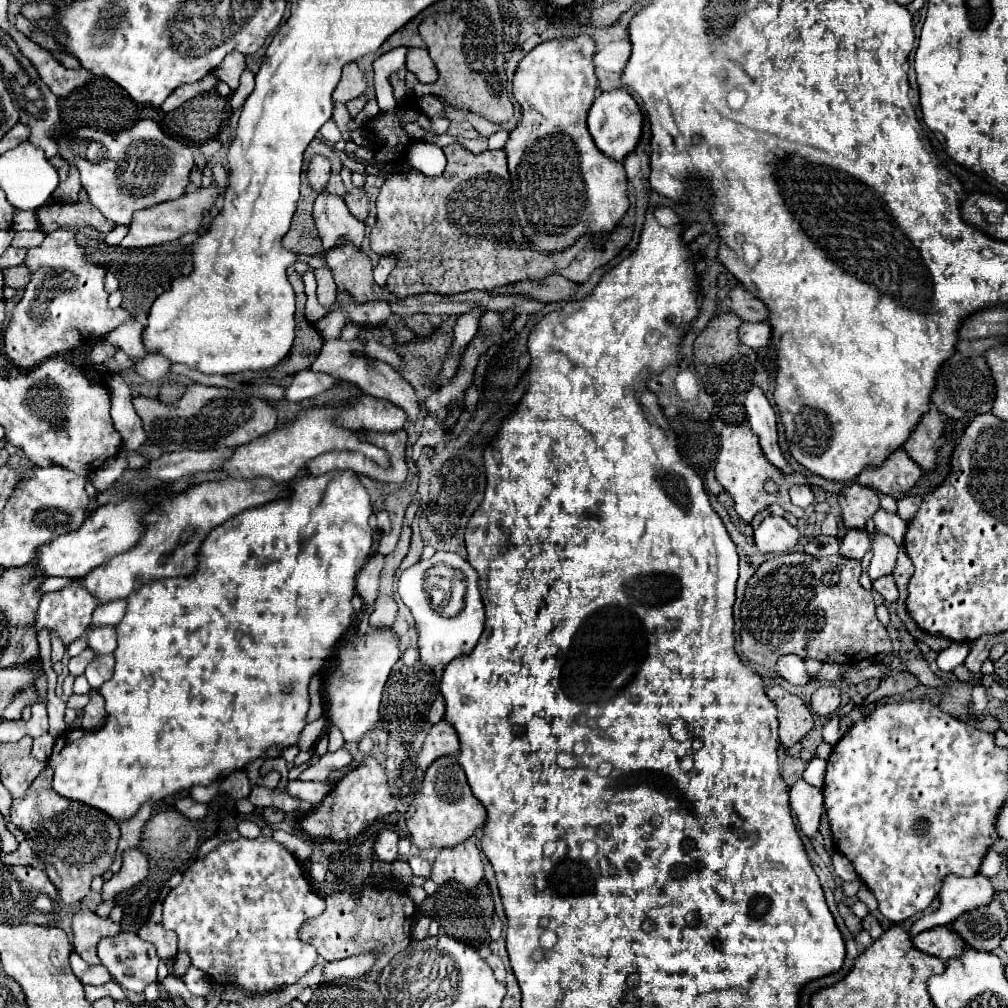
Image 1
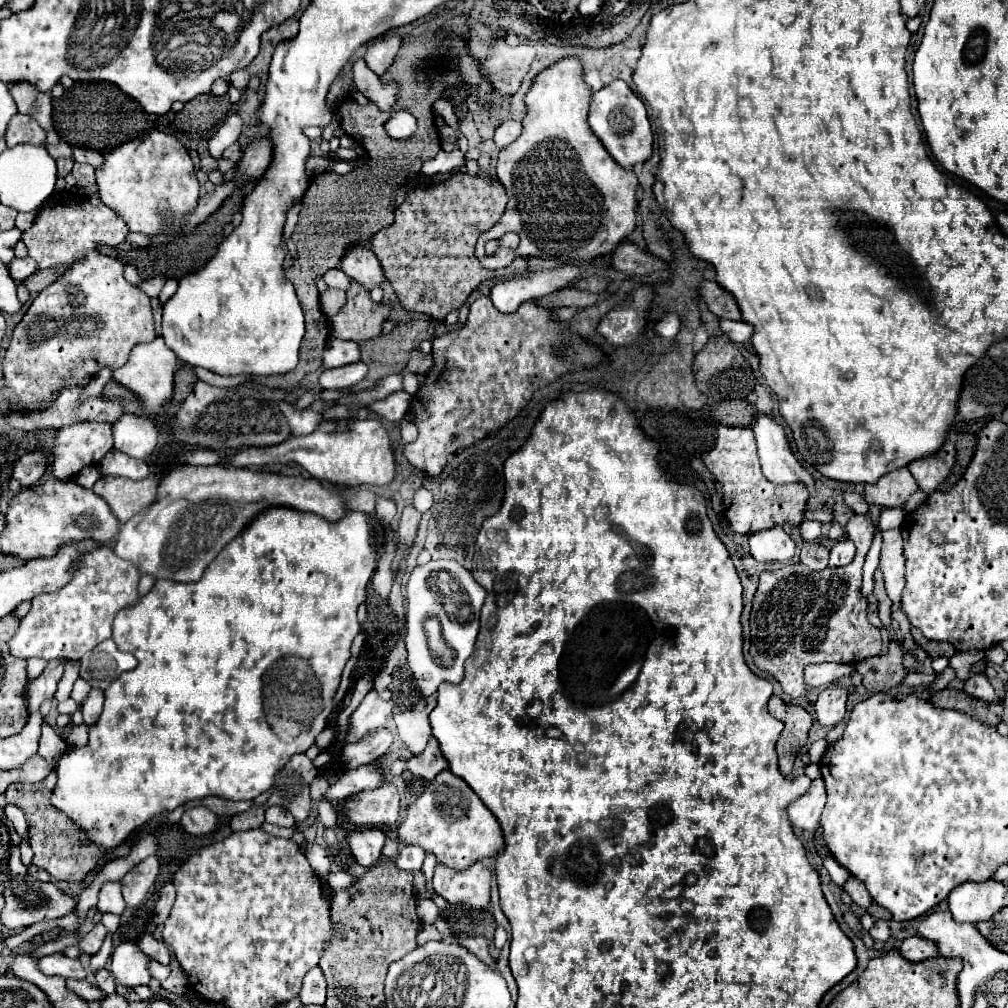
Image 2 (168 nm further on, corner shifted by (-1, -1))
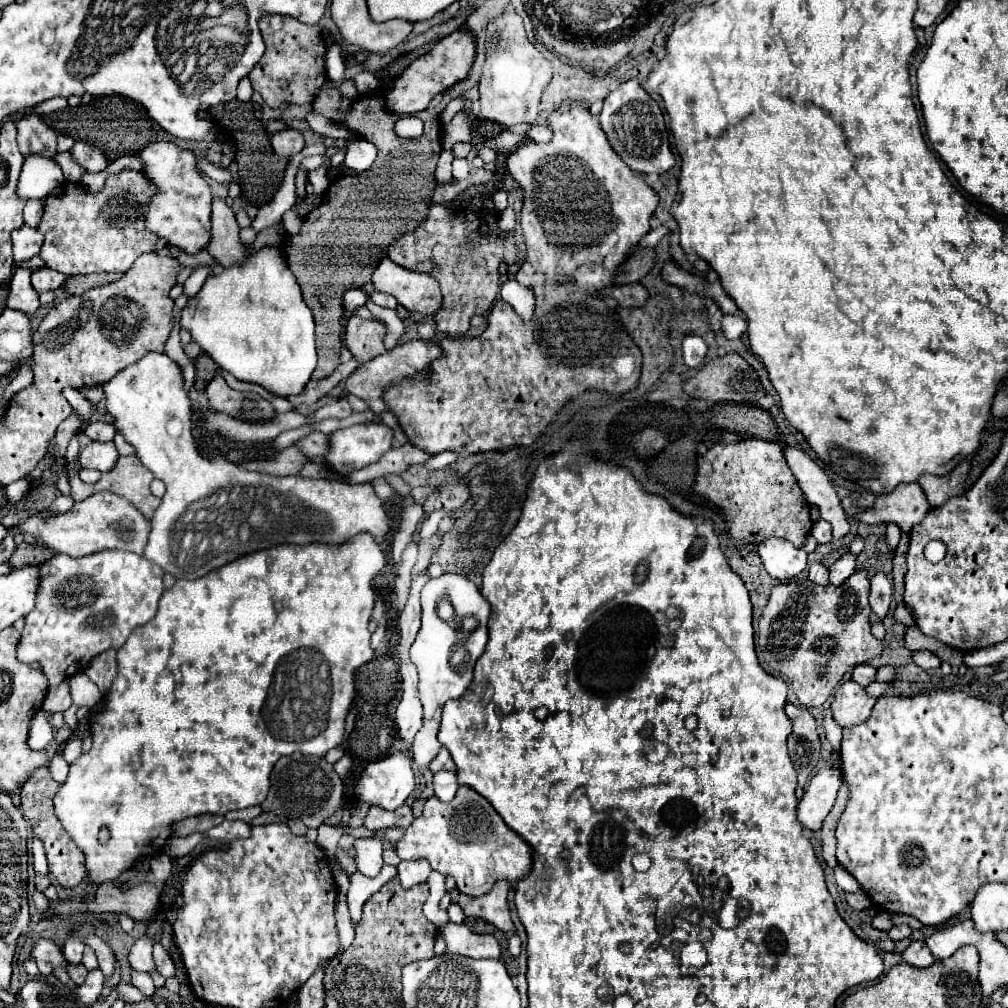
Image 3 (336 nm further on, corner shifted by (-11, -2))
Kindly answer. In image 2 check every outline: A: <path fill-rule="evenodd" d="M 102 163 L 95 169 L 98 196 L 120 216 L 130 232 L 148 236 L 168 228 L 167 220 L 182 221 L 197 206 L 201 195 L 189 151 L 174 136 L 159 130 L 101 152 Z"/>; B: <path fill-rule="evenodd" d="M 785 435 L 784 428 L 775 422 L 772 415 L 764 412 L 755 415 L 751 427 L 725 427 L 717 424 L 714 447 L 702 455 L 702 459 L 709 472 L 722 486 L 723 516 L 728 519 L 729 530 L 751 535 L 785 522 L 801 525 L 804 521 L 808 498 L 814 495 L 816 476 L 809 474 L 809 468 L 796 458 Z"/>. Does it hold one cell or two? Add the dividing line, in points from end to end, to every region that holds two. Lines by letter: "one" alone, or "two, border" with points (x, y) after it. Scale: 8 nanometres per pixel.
A: one
B: two, border (750, 427), (762, 473), (776, 484), (802, 482), (810, 495)

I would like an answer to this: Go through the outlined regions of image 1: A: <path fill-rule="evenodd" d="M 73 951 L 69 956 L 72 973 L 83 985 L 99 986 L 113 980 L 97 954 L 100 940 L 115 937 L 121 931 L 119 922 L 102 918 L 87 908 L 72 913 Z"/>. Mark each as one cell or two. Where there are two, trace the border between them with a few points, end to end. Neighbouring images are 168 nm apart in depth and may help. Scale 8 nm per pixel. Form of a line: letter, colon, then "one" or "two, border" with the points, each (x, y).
A: two, border (73, 951), (87, 963), (100, 964)

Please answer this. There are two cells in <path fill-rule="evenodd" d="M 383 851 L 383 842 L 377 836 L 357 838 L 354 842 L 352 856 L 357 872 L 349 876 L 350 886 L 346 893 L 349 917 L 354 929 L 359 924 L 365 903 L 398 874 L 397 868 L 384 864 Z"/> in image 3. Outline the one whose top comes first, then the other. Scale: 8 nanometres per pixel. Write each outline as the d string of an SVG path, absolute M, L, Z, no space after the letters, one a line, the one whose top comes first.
M379 837L357 838L352 852L357 872L369 878L379 875L384 865L383 851L383 842Z
M384 864L381 872L376 877L369 878L358 872L349 876L350 886L346 893L346 902L349 909L351 925L354 929L359 924L365 903L380 887L391 881L397 874L397 868Z

